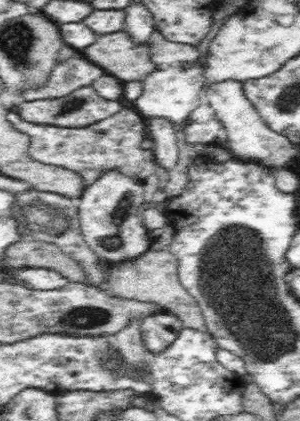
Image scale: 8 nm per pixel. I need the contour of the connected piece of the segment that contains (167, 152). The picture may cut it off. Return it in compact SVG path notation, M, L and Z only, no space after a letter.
M155 118L149 120L150 139L153 139L152 156L155 164L171 171L179 157L177 138L174 133L174 124L167 120Z

